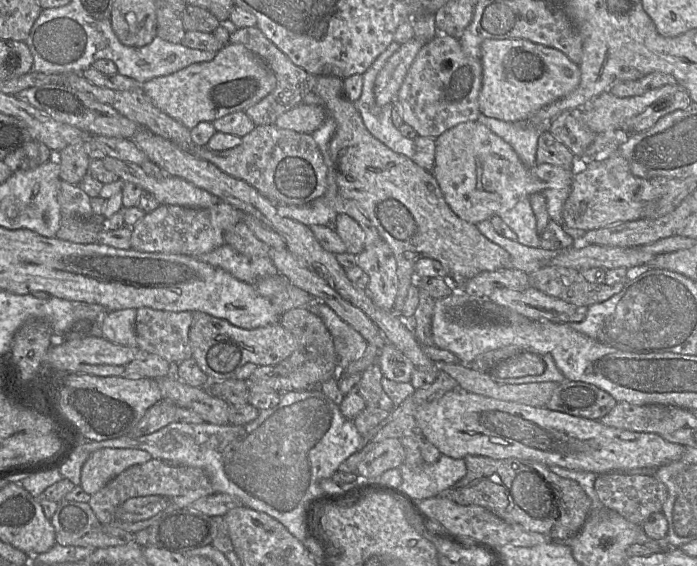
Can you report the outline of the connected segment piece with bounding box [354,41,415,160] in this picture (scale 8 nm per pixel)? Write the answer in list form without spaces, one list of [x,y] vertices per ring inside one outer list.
[[[393,41],[362,75],[362,94],[354,102],[354,105],[359,111],[364,125],[376,139],[394,152],[403,154],[411,160],[414,160],[414,140],[404,137],[392,122],[393,102],[380,107],[376,104],[374,96],[374,84],[377,74],[400,46],[401,44]]]

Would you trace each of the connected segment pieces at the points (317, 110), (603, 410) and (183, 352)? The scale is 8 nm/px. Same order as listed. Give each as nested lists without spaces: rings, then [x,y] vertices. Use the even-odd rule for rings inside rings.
[[[302,102],[280,115],[274,125],[282,129],[312,134],[323,125],[327,115],[328,113],[324,106]]]
[[[565,379],[558,384],[545,407],[576,417],[600,420],[616,404],[615,398],[593,384]]]
[[[141,307],[136,310],[137,345],[172,364],[192,357],[189,329],[193,312],[171,312]]]

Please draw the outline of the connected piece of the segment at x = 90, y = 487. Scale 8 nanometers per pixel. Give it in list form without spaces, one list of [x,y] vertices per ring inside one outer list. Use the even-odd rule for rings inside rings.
[[[101,448],[93,452],[83,464],[80,486],[86,493],[93,495],[129,467],[151,459],[147,451],[140,449]]]

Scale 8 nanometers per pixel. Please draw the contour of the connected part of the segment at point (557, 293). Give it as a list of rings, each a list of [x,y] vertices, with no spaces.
[[[545,265],[529,274],[529,281],[531,287],[549,296],[576,306],[590,307],[619,293],[628,279],[614,285],[593,284],[588,282],[576,269]]]

